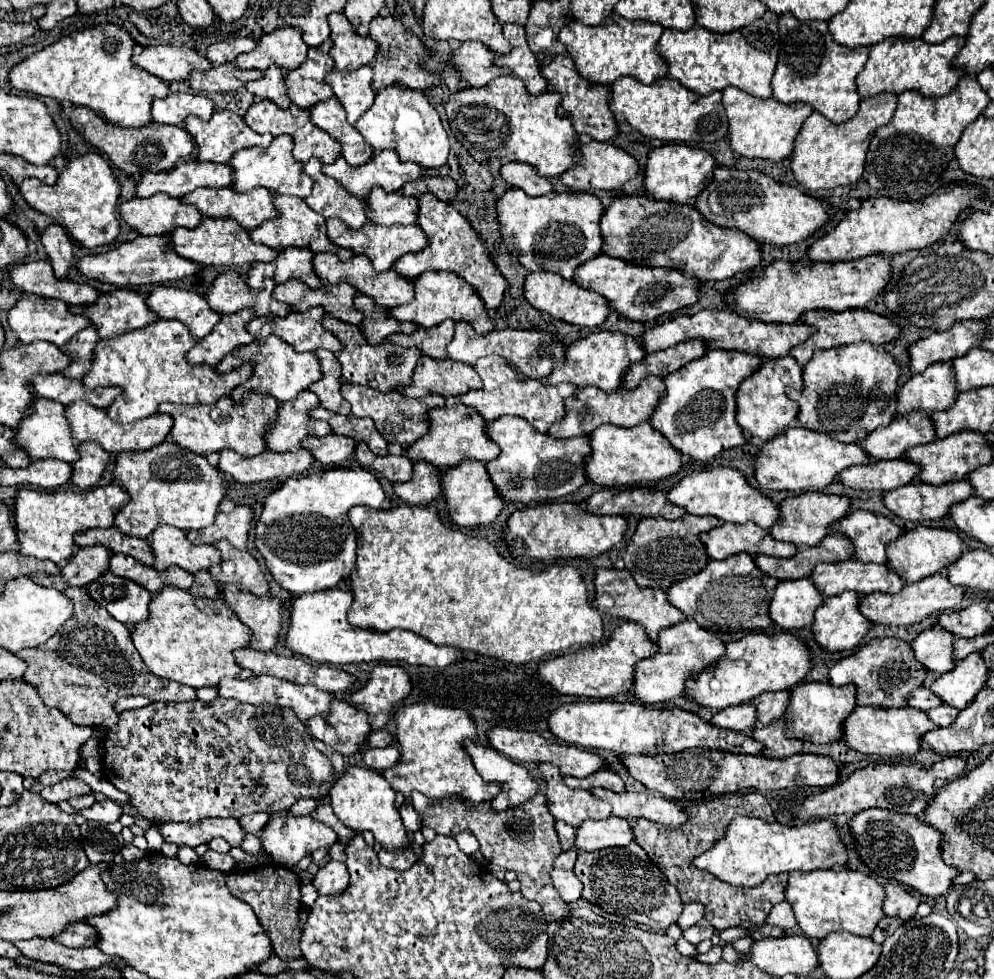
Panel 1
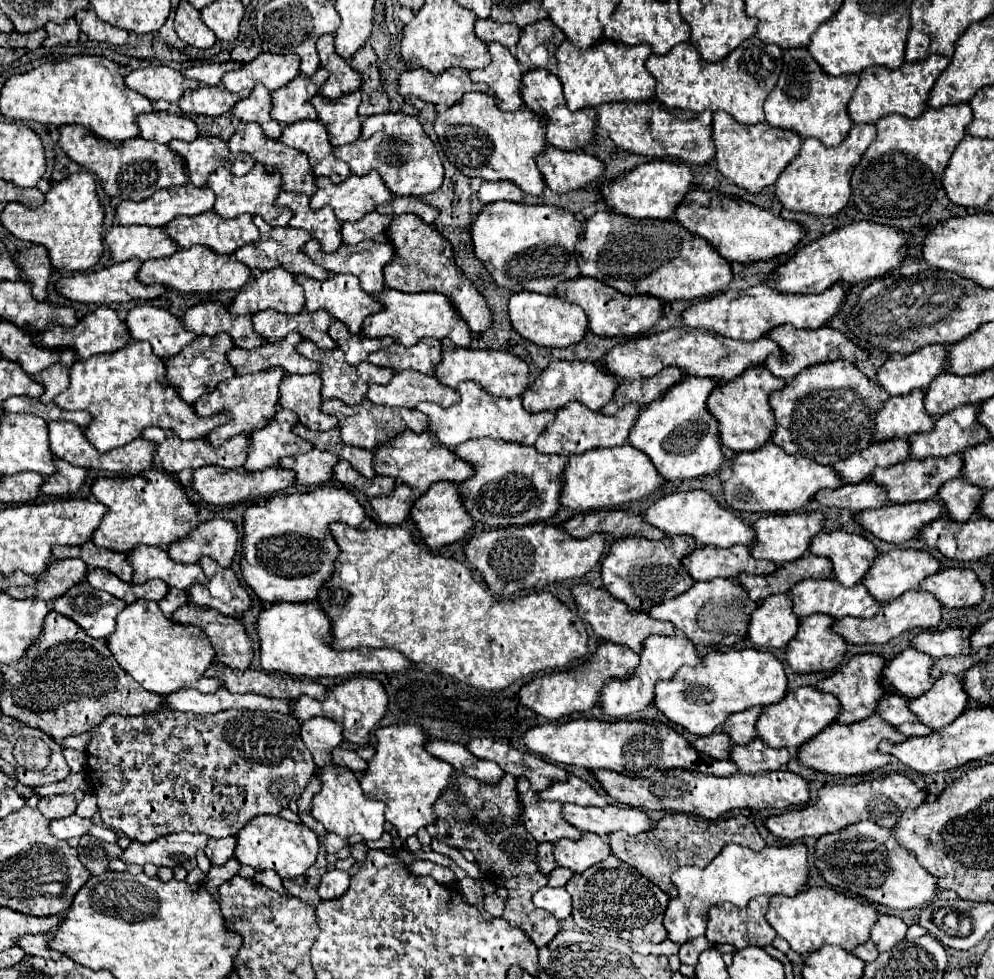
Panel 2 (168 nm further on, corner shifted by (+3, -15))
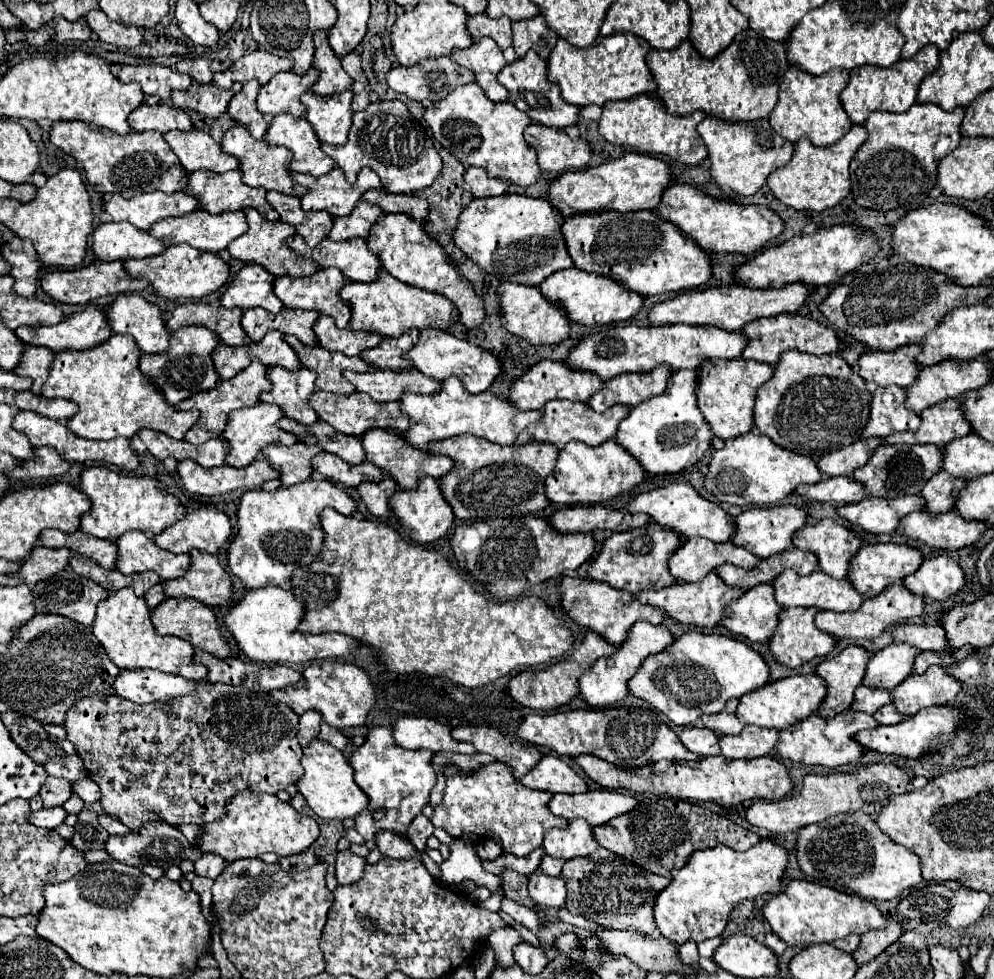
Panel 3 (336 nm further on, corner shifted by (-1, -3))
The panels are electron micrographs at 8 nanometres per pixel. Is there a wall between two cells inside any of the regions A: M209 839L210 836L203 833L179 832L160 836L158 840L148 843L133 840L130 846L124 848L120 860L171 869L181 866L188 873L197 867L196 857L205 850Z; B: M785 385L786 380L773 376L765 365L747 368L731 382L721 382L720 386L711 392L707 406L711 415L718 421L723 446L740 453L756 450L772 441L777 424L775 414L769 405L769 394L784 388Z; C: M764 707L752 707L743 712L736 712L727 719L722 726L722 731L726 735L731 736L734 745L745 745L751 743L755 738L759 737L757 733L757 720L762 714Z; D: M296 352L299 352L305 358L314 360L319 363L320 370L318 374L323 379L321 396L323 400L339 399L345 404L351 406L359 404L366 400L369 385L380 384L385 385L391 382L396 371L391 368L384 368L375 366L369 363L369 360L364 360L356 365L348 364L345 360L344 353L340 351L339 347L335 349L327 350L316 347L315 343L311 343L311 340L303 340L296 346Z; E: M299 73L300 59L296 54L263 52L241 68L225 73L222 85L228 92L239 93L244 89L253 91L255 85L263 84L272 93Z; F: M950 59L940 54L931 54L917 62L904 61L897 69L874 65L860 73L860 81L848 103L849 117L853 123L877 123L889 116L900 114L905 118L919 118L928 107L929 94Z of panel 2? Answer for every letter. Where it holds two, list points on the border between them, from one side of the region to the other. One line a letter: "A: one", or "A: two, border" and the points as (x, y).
A: one
B: one
C: one
D: one
E: one
F: one

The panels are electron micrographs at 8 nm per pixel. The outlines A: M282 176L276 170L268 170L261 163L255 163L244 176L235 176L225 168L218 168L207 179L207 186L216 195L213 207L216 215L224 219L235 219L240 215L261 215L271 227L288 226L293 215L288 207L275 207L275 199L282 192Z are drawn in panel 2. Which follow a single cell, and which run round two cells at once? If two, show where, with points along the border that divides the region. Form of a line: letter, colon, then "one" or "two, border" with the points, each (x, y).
A: one

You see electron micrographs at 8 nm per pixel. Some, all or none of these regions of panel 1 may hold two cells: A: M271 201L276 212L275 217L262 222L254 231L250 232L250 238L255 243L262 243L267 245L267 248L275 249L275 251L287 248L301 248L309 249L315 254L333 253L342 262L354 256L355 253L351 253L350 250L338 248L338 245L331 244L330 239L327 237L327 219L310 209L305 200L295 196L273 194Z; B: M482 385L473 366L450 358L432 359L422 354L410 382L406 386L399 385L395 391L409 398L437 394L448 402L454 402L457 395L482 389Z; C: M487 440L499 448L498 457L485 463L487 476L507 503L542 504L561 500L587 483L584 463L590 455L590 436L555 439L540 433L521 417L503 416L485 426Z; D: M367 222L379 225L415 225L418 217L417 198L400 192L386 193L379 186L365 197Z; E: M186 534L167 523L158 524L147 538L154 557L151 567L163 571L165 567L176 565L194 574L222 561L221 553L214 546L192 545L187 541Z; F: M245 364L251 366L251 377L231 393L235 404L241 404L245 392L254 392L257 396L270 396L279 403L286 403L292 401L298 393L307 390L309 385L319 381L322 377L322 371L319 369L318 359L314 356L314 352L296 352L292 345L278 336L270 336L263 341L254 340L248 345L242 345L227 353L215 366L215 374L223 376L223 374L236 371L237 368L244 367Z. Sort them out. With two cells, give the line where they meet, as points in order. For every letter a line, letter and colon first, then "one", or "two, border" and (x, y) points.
A: one
B: one
C: one
D: one
E: one
F: one

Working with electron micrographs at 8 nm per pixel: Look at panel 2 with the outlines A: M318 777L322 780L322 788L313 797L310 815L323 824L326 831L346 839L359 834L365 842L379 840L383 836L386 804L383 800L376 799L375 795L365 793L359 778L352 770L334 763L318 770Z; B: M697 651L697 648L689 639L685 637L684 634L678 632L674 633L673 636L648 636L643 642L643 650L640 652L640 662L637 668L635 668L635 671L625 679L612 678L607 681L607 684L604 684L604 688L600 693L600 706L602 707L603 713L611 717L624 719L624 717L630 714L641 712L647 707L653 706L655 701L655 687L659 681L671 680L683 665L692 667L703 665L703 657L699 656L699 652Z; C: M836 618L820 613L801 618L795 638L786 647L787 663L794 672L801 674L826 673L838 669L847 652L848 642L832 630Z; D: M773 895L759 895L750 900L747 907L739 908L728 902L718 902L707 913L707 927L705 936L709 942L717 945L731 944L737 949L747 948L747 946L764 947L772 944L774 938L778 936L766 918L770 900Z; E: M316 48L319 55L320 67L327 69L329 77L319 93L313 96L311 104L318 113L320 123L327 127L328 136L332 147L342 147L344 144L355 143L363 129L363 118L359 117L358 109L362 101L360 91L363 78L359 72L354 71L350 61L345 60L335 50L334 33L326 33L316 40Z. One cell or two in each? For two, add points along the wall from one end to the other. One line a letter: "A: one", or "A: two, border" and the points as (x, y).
A: one
B: one
C: one
D: one
E: two, border (359, 90), (356, 89), (334, 99), (318, 94)

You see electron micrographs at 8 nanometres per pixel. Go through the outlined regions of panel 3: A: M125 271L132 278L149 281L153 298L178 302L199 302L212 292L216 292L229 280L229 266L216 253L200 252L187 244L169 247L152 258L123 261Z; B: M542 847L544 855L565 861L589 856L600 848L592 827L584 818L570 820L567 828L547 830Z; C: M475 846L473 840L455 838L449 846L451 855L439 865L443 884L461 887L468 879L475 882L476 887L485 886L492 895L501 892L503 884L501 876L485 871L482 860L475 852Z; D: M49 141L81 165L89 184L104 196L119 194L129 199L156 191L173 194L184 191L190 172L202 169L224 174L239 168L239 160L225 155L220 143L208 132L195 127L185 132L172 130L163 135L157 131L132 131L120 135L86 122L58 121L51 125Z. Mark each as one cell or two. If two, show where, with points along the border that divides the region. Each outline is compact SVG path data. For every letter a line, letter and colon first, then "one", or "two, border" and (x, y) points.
A: one
B: one
C: one
D: two, border (162, 135), (164, 141), (188, 172)

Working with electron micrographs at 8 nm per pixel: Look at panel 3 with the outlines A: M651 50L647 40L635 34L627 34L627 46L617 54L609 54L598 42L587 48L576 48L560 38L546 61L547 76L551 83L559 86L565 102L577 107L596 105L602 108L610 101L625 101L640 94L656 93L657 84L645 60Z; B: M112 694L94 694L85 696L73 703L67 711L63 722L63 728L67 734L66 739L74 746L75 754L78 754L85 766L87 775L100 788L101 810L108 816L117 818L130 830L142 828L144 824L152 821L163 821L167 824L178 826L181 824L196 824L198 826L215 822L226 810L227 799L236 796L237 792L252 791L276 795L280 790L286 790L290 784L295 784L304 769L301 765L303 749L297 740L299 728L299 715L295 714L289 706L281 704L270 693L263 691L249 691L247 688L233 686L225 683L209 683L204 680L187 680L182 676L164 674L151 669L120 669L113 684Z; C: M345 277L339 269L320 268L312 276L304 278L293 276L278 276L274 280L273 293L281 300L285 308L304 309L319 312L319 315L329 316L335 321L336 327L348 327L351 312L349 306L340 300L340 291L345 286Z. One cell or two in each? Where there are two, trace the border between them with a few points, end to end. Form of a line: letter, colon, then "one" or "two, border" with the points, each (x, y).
A: one
B: two, border (209, 683), (198, 685), (177, 698), (148, 703), (136, 703), (114, 693)
C: one

